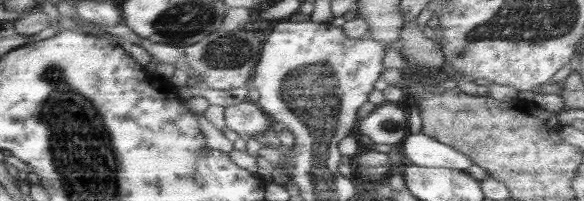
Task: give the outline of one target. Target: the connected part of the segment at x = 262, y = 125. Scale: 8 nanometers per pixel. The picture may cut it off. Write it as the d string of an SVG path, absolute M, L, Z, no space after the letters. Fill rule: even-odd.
M248 99L242 103L237 103L225 107L225 125L228 129L236 131L239 138L250 141L252 137L268 131L274 122L257 103Z

